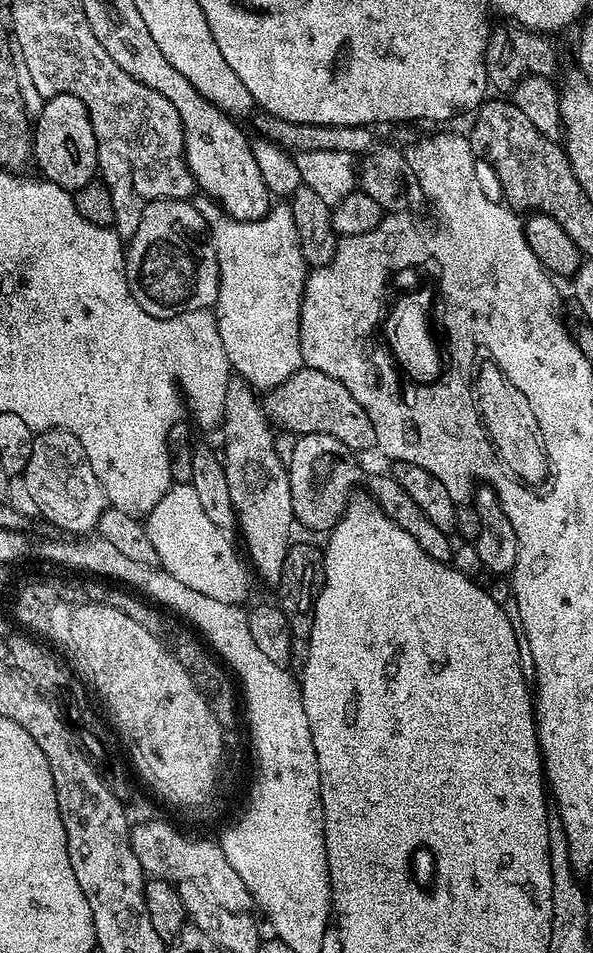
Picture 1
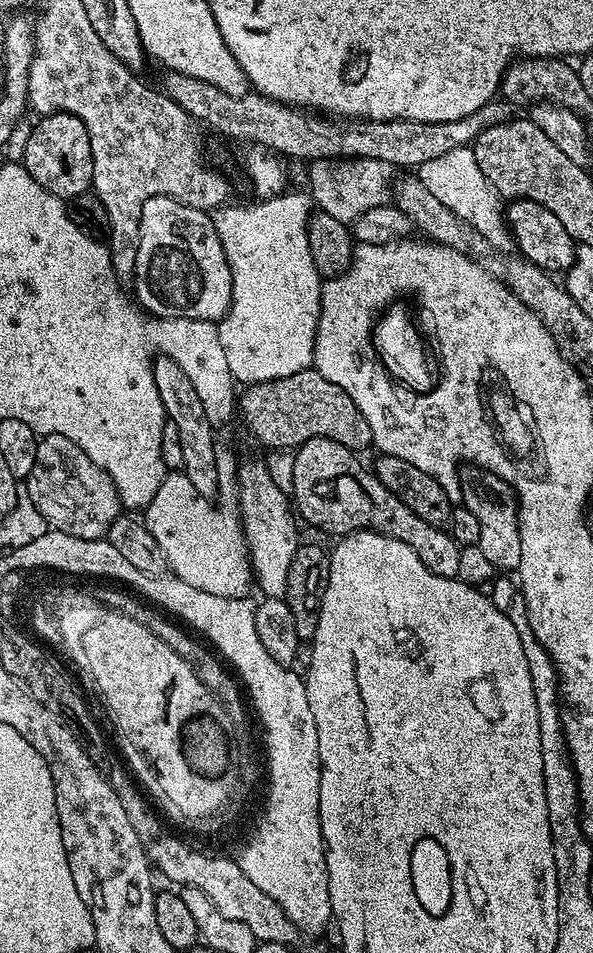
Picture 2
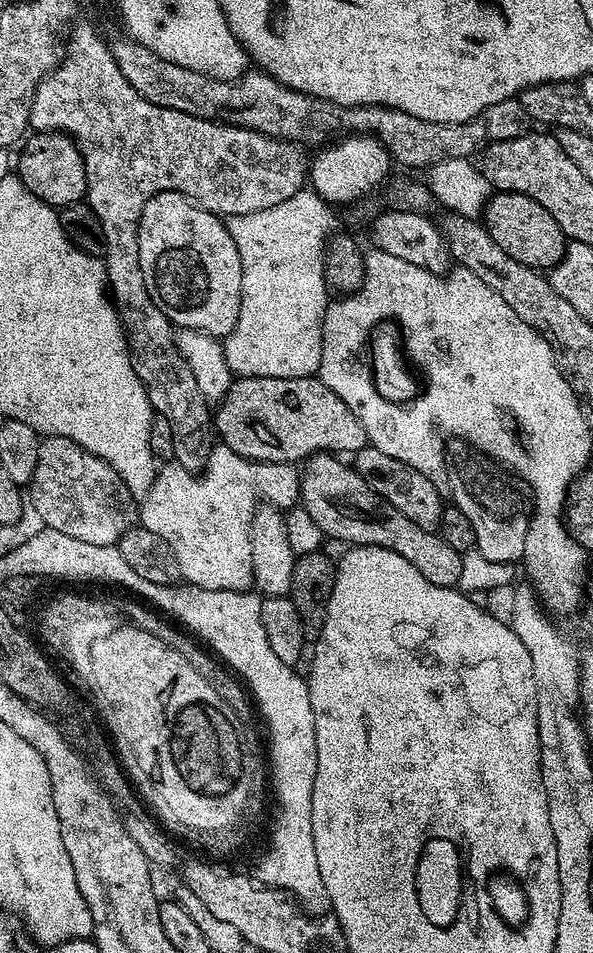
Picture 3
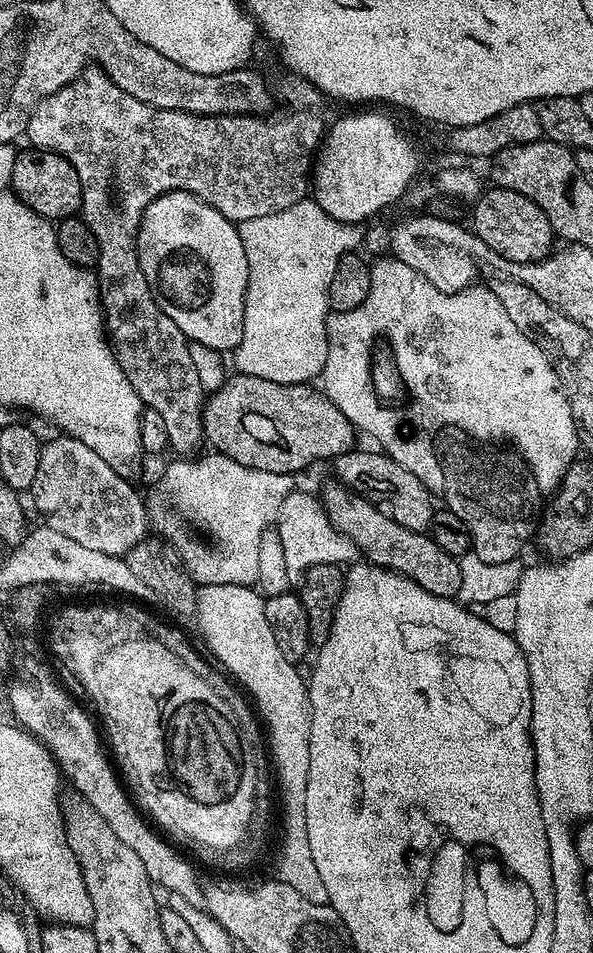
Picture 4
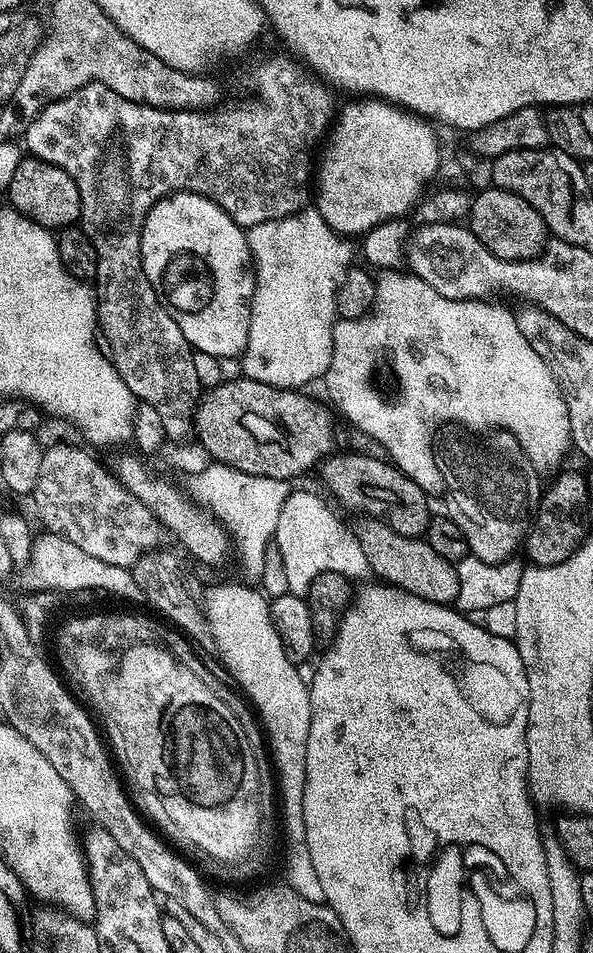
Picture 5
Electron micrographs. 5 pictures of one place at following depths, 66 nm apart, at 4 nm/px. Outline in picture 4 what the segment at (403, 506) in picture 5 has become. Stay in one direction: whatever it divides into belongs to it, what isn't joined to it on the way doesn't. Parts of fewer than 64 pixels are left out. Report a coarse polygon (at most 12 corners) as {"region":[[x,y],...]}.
{"region":[[383,451],[335,457],[335,479],[427,533],[433,493]]}

